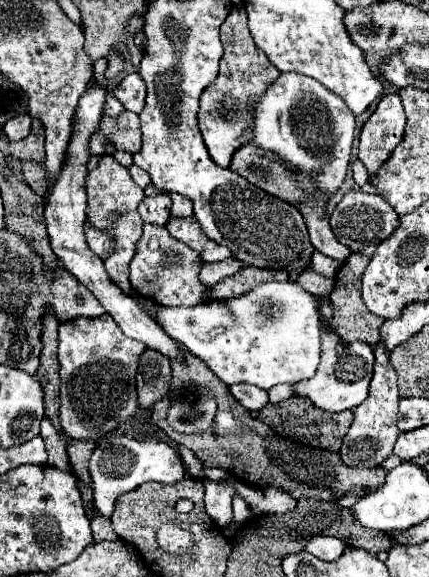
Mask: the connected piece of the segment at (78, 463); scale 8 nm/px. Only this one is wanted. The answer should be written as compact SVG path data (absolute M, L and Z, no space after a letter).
M88 439L88 441L68 441L68 457L70 457L70 465L72 471L76 475L76 479L82 485L90 485L90 473L88 473L88 465L90 465L90 453L94 451L96 441Z

